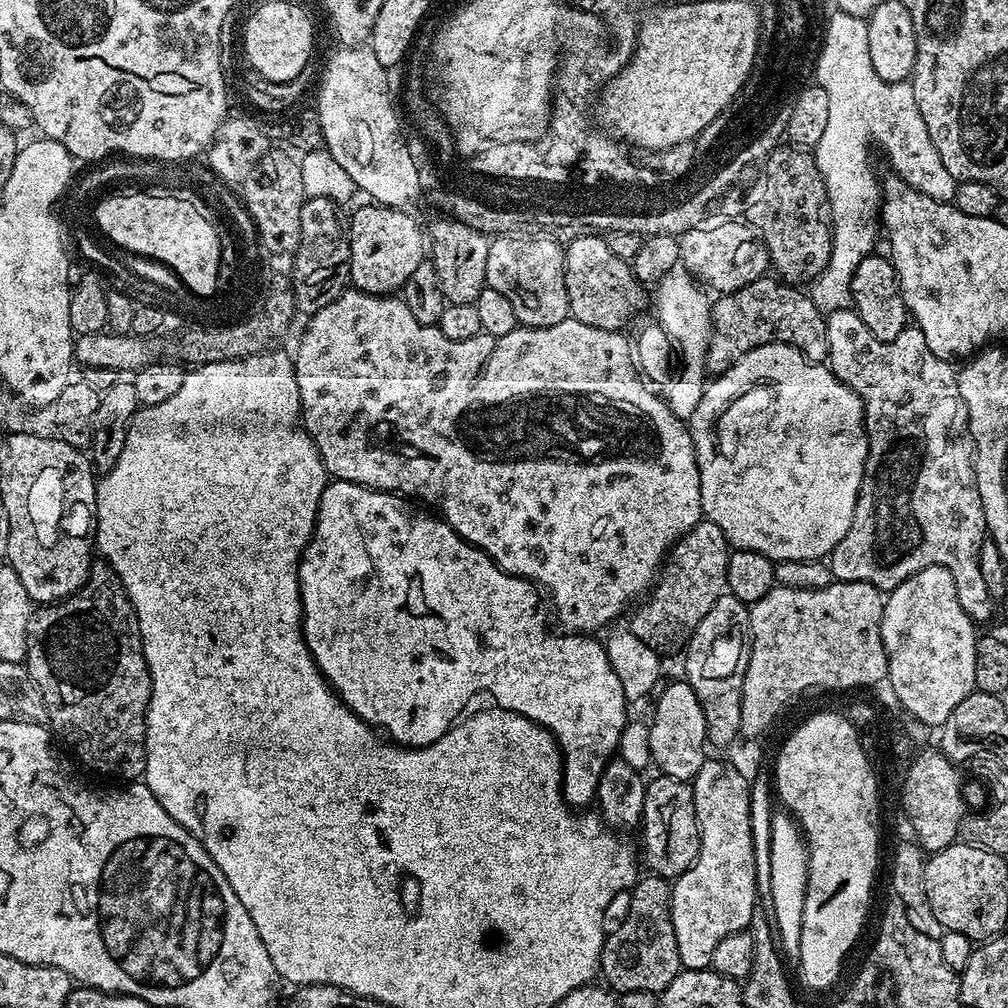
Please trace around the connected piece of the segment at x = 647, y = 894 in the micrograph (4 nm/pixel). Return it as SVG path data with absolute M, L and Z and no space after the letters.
M644 874L632 885L628 898L624 921L607 933L600 955L600 972L608 979L607 987L617 993L646 990L659 994L682 971L670 907L672 889L665 877Z

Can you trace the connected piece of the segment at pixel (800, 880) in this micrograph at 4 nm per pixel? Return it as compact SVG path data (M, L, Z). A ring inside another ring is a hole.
M787 810L773 811L770 818L770 891L774 897L776 923L782 934L779 951L789 965L800 963L802 954L802 910L808 885L808 845L800 825ZM792 963L792 964L791 964Z

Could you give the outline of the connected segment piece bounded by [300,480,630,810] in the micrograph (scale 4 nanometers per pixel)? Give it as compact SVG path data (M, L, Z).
M332 480L322 490L312 541L304 548L304 557L300 560L304 641L314 662L320 668L320 673L336 691L340 701L355 716L382 730L391 743L405 748L425 748L438 742L438 738L442 738L442 734L446 734L449 728L465 715L464 707L475 698L476 692L489 692L499 707L530 718L555 736L564 761L564 781L560 783L560 789L564 791L564 801L573 809L587 809L596 800L599 776L617 755L616 747L624 736L624 723L628 720L630 708L629 701L625 700L622 694L622 682L618 682L618 674L614 674L614 666L610 666L610 658L603 643L588 634L551 636L548 633L544 608L540 605L542 592L537 585L530 580L523 580L521 576L511 576L509 572L503 572L481 548L476 548L461 538L444 519L435 515L416 516L415 510L408 504L411 503L395 492L379 492L376 488L367 488L345 480Z

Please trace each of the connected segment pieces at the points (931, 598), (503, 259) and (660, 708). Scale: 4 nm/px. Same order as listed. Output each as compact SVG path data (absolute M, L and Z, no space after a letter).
M926 566L926 570L918 570L918 574L891 589L884 601L882 642L888 655L886 684L892 687L897 705L916 712L920 716L919 721L944 724L946 718L954 714L954 706L976 691L974 650L977 639L977 625L972 623L966 610L962 610L962 602L958 602L958 586L954 586L954 574L950 574L950 570L942 566Z
M519 234L497 235L488 245L486 284L511 302L517 321L523 327L545 328L569 319L564 249L553 239Z
M679 679L673 684L665 683L663 694L655 697L656 709L652 712L652 725L648 728L648 748L652 751L653 762L660 767L663 775L690 782L704 765L708 731L698 694L694 694L687 679Z

